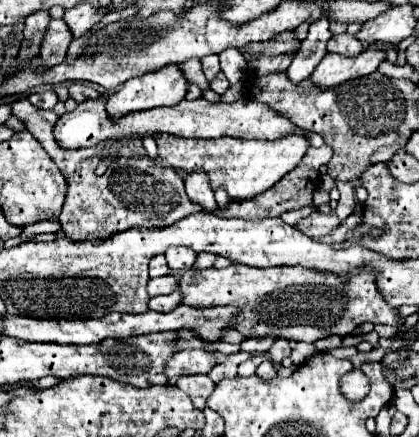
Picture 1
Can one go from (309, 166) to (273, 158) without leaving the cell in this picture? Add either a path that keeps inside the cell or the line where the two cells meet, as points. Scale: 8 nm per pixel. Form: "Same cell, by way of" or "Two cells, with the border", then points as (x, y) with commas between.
Two cells, with the border (273, 187), (277, 185), (277, 182), (281, 181), (281, 178), (285, 177), (285, 174), (291, 172), (301, 162), (301, 158), (307, 153), (310, 145)

